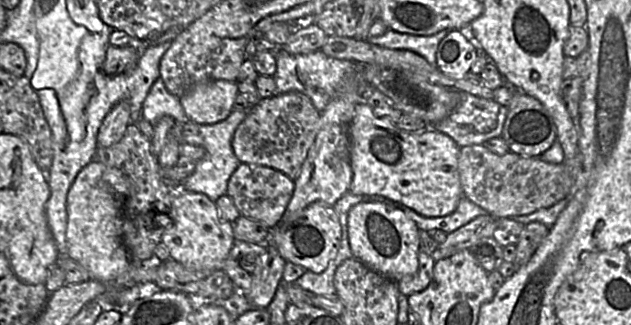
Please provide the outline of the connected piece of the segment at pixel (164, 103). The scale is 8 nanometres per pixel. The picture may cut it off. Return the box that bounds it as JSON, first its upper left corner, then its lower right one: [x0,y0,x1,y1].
[141,77,190,125]

